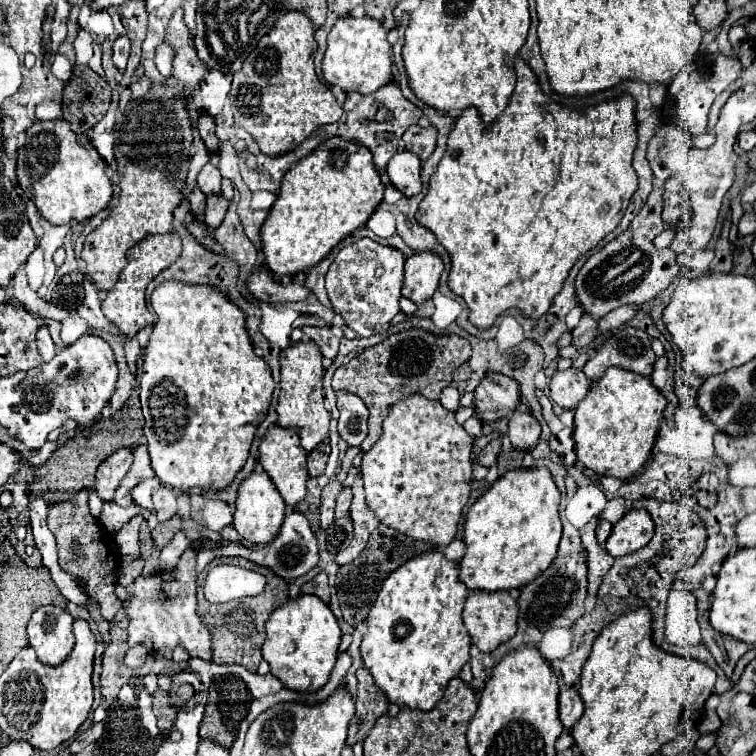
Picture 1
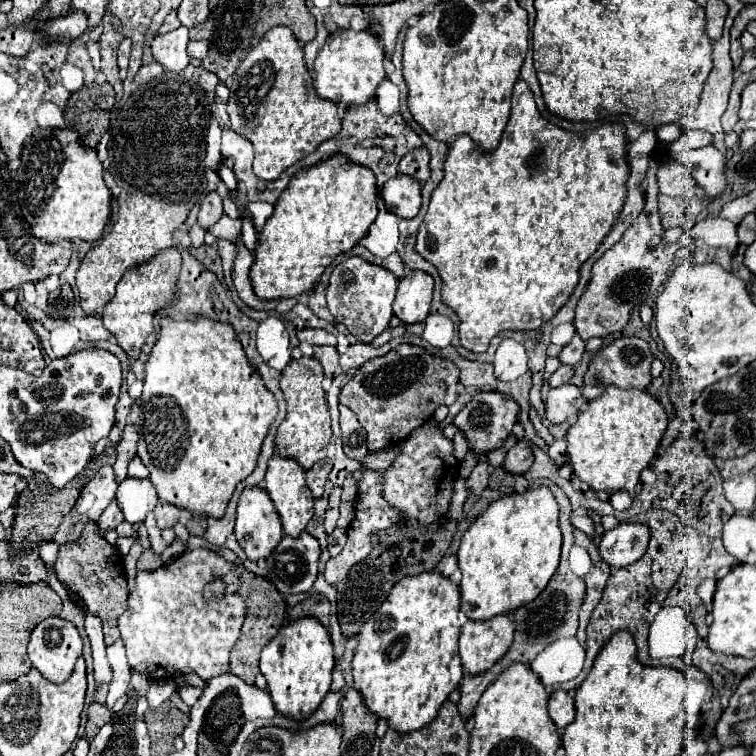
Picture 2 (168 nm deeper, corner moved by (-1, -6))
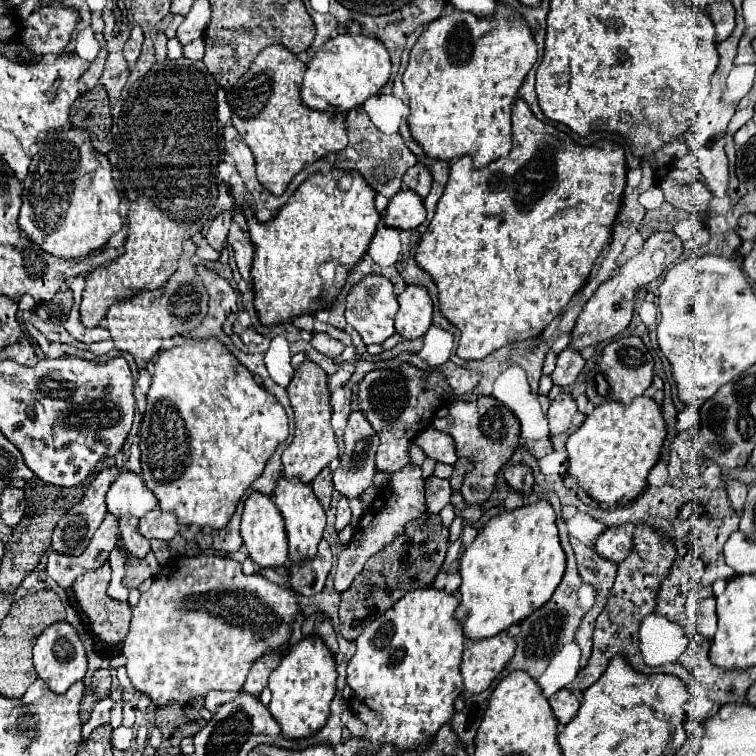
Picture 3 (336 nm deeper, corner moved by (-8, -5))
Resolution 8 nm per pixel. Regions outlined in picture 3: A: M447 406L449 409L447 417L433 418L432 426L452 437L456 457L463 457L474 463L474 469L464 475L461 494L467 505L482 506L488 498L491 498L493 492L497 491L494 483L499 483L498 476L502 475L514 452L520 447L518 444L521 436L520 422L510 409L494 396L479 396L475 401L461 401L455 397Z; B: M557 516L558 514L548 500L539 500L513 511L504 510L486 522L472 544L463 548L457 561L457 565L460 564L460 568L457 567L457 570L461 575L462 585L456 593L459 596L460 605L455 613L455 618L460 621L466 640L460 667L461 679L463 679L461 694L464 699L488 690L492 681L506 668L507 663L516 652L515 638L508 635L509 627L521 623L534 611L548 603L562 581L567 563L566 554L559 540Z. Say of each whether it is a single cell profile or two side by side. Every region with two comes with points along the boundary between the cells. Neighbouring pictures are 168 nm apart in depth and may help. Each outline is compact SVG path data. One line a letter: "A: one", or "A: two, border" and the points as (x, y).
A: one
B: two, border (508, 632), (504, 630), (492, 636), (466, 643)

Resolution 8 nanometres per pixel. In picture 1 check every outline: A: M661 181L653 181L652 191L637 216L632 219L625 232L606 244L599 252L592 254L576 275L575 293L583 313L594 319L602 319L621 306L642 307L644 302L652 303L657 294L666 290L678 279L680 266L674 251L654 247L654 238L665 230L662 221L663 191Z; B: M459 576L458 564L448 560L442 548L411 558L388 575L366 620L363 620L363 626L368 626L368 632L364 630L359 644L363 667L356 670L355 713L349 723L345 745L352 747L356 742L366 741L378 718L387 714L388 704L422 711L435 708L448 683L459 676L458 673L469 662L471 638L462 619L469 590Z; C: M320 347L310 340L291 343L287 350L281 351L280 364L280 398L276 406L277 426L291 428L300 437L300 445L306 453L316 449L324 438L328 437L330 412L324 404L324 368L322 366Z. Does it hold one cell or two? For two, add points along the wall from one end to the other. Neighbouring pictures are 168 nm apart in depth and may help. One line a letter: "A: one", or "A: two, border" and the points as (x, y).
A: one
B: two, border (363, 666), (377, 685), (391, 703)
C: one

